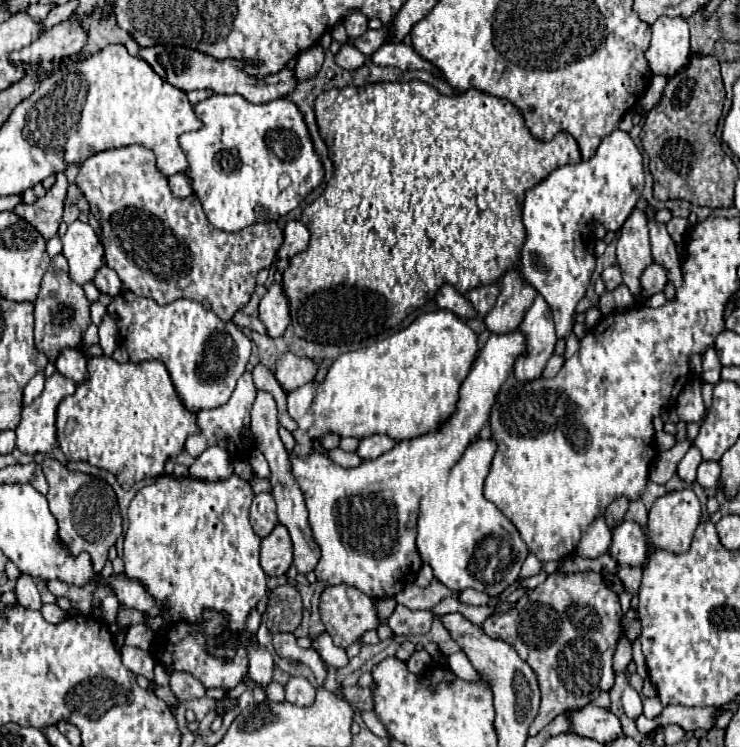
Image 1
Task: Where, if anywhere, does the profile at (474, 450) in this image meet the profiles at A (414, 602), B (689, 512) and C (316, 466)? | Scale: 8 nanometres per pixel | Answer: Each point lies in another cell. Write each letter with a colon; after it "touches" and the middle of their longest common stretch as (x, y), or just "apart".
A: touches (445, 585)
B: apart
C: touches (416, 528)

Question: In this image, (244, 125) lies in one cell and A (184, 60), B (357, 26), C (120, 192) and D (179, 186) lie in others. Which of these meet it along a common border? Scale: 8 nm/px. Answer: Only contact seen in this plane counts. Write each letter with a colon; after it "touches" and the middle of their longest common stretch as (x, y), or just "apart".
A: touches (250, 100)
B: apart
C: touches (226, 230)
D: touches (189, 182)

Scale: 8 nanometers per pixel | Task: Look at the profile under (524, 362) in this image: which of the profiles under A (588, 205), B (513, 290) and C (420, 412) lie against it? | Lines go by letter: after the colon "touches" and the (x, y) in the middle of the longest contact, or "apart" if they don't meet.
A: touches (551, 314)
B: touches (527, 310)
C: apart

